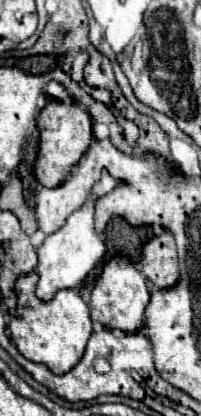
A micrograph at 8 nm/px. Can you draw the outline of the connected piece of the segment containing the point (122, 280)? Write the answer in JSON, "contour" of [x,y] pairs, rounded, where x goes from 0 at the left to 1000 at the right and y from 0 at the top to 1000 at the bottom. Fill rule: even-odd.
{"contour":[[[567,618],[517,637],[517,651],[458,695],[458,772],[488,772],[547,791],[667,800],[716,786],[716,743],[736,733],[736,714],[746,704],[726,690],[726,666],[697,651],[677,651],[677,642],[627,618]]]}

